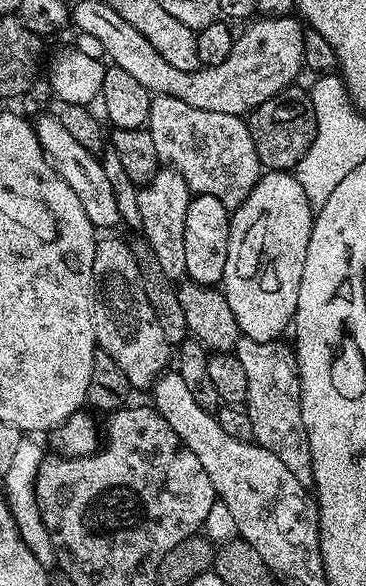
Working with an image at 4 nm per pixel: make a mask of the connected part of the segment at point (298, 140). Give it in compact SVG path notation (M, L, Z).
M295 83L288 85L251 110L246 118L249 135L253 135L253 147L257 147L257 159L264 170L294 171L301 159L305 159L305 151L313 147L313 139L317 135L317 111L313 111L310 92L297 86Z

